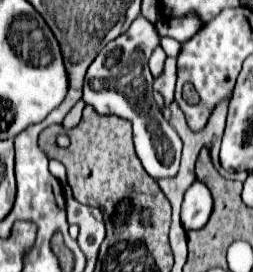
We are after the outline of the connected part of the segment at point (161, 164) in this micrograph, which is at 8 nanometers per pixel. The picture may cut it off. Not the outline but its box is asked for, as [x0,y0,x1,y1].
[84,16,182,180]

